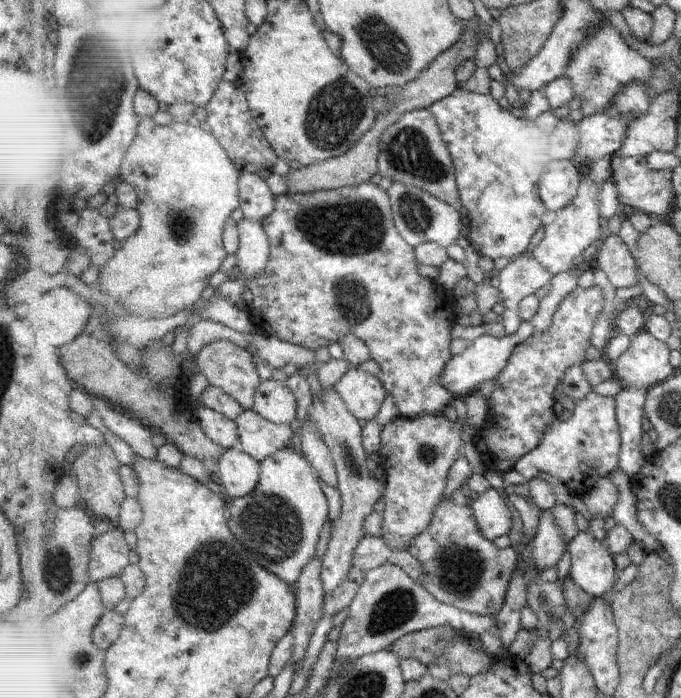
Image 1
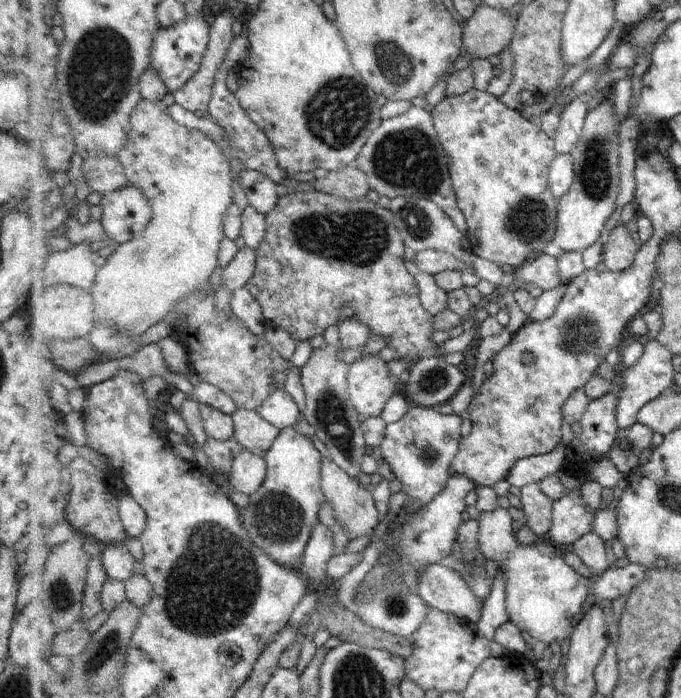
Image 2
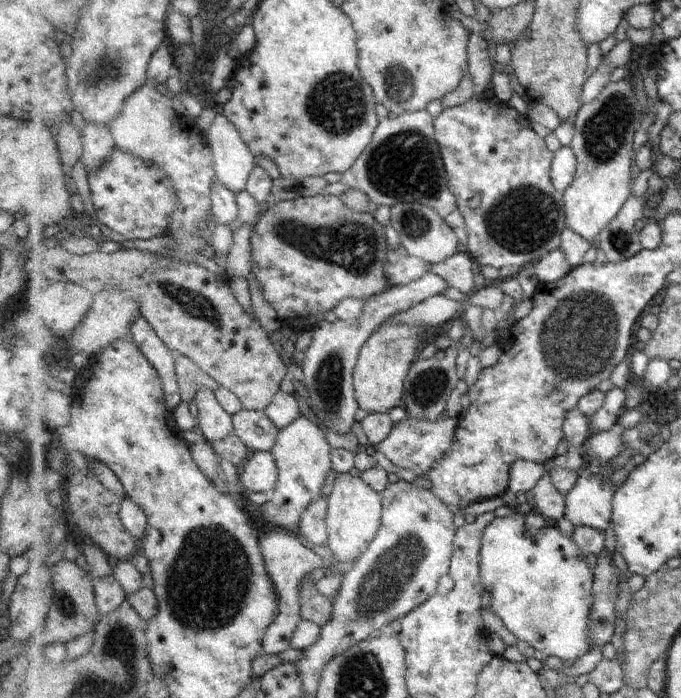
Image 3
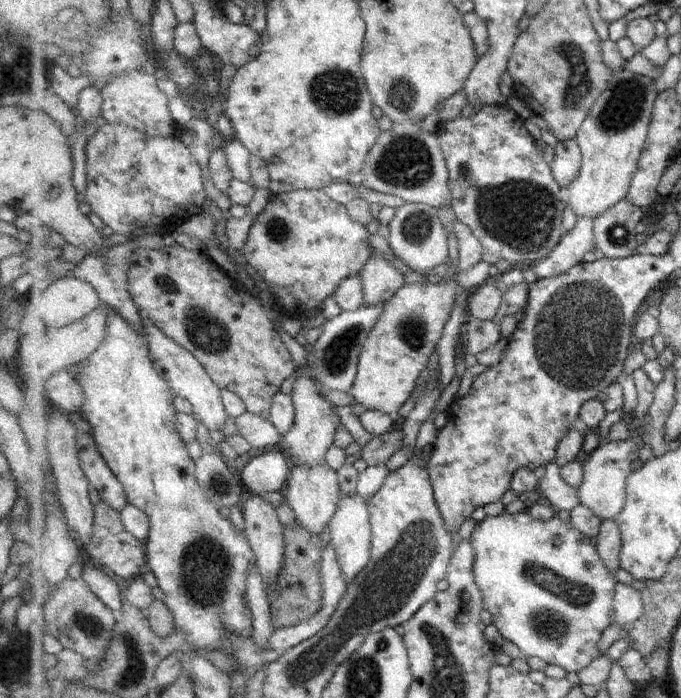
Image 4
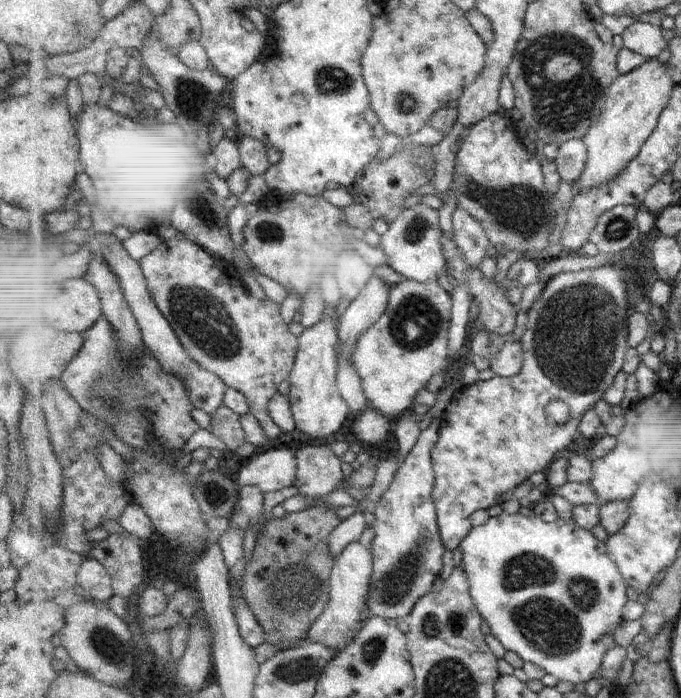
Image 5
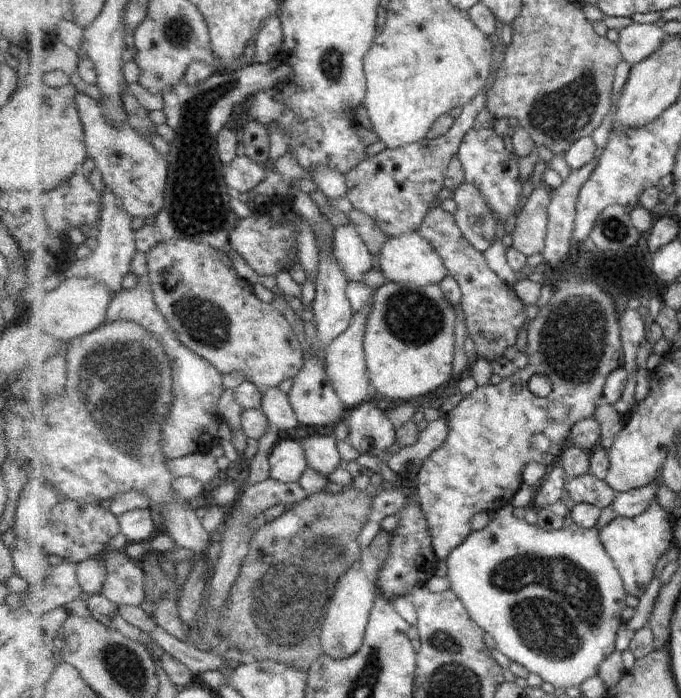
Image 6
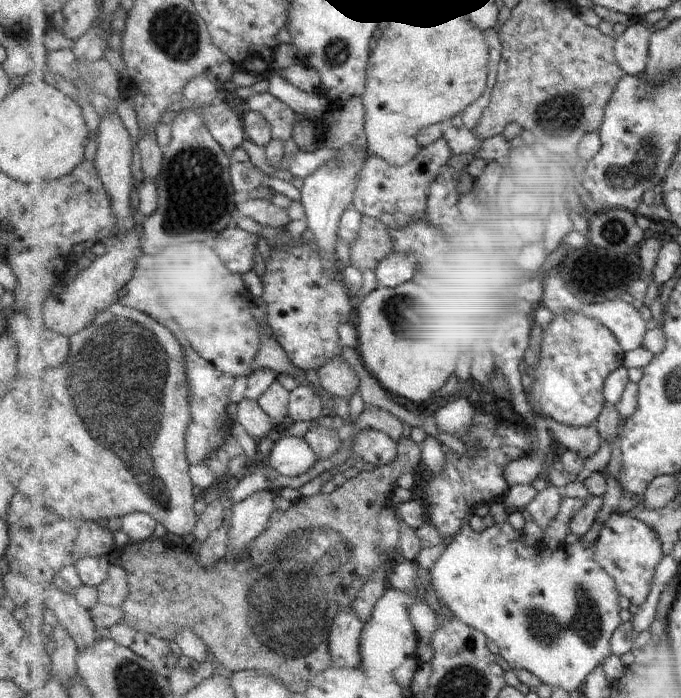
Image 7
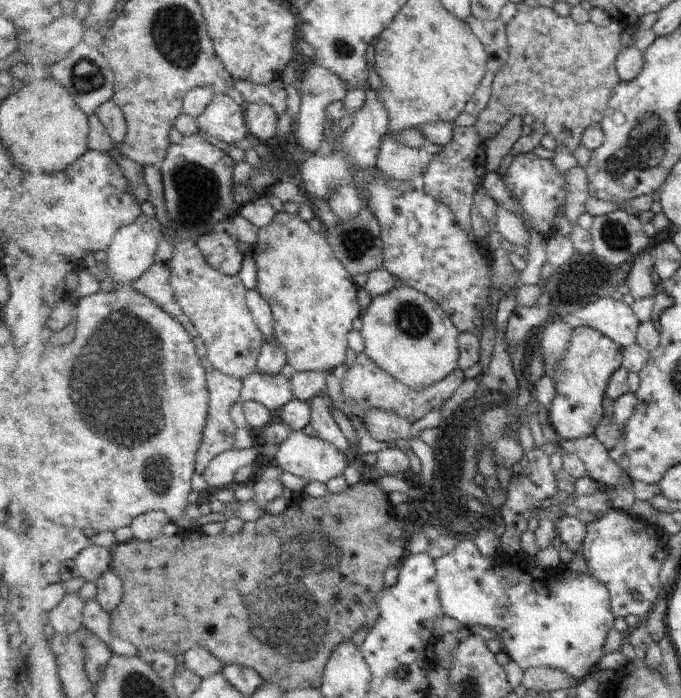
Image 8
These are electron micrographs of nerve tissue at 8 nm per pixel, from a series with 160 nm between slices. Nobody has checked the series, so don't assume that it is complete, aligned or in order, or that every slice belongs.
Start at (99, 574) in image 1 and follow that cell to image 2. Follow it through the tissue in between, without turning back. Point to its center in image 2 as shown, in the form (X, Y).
(119, 563)

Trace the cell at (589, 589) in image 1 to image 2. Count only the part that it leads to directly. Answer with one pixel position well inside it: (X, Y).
(591, 550)

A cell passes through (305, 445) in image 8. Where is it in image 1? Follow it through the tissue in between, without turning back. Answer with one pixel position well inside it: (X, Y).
(239, 474)

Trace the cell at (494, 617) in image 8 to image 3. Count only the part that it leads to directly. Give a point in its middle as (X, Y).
(539, 582)

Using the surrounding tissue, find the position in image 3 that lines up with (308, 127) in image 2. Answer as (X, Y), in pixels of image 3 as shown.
(308, 127)

